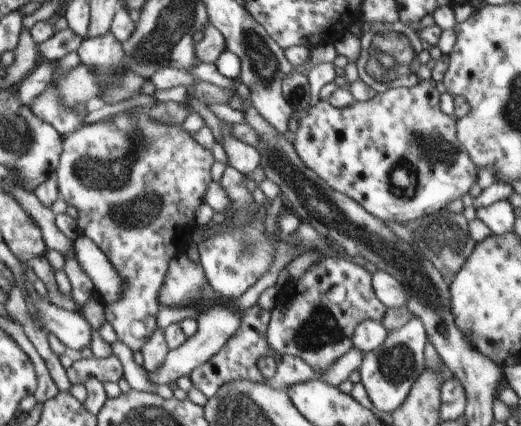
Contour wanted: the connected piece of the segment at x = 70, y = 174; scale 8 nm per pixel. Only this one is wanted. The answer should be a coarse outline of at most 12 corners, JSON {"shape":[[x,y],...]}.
{"shape":[[147,111],[62,136],[80,234],[125,280],[140,351],[192,242],[212,151]]}

